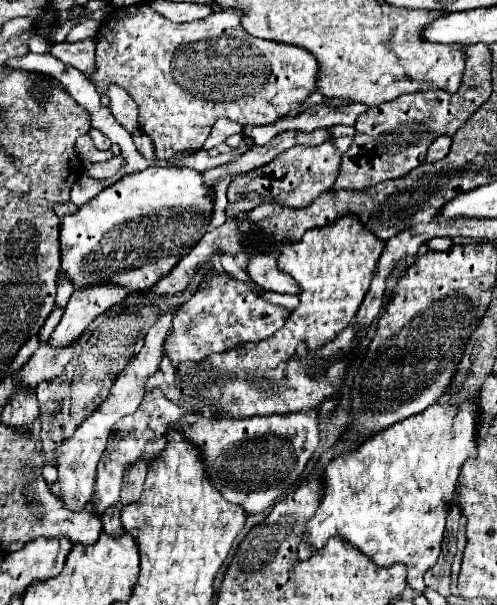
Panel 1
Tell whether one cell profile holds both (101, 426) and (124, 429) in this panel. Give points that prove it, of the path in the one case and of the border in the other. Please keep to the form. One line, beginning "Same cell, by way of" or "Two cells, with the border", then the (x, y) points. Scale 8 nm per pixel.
Two cells, with the border (92, 501), (96, 482), (96, 469), (100, 457), (106, 448), (108, 437), (112, 433), (113, 426), (122, 417), (135, 412), (143, 403), (149, 391)

